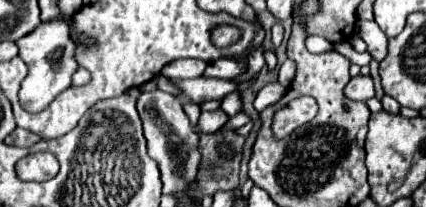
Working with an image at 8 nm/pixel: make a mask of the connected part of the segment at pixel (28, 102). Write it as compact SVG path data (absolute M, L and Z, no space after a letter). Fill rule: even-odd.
M55 17L51 21L41 23L33 33L21 37L17 41L19 57L27 63L29 75L25 77L19 89L19 103L29 113L39 113L49 107L49 103L67 87L71 87L71 75L77 69L73 61L73 43L69 39L69 27L63 17Z

